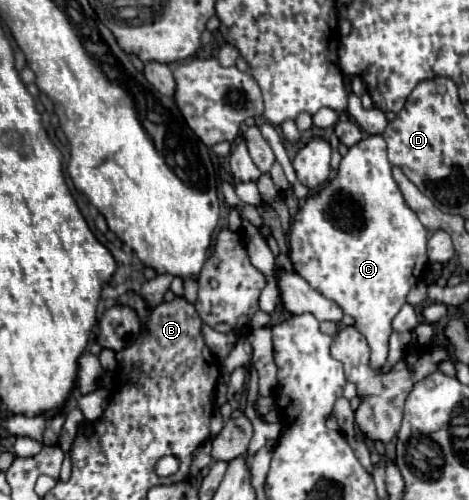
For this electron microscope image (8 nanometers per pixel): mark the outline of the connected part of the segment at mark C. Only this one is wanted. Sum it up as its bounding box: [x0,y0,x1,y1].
[289,135,429,369]

